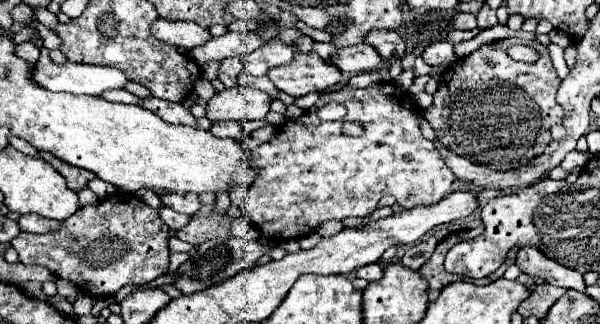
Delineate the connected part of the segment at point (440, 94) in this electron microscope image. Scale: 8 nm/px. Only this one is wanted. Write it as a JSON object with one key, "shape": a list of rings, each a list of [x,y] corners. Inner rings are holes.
{"shape":[[[519,38],[503,40],[499,48],[485,44],[467,58],[459,58],[441,74],[433,104],[425,112],[445,148],[451,152],[475,152],[467,158],[493,170],[513,170],[543,154],[551,142],[551,126],[563,120],[563,110],[555,100],[561,80],[547,48],[531,44],[539,52],[539,60],[527,64],[507,56],[507,48],[515,42]]]}

